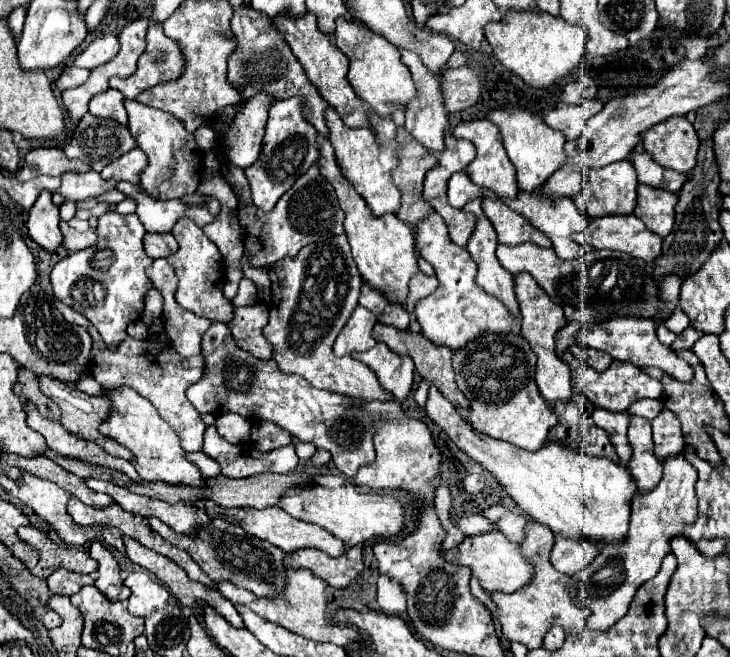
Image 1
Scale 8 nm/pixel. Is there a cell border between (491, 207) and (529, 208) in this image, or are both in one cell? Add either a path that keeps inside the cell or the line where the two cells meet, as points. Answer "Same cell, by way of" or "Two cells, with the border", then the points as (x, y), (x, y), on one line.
Two cells, with the border (503, 199), (512, 210), (519, 212), (533, 227), (543, 232), (552, 241), (553, 248)

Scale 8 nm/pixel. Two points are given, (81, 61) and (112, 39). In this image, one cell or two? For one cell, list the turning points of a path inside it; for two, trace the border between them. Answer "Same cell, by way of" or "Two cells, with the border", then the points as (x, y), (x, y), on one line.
Same cell, by way of (96, 49)

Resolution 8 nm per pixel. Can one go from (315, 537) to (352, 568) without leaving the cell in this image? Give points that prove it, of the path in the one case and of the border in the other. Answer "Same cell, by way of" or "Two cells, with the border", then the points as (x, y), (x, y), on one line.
Two cells, with the border (287, 553), (299, 552), (304, 550), (304, 548), (315, 548), (325, 552), (328, 556), (337, 558), (345, 554), (347, 549)

